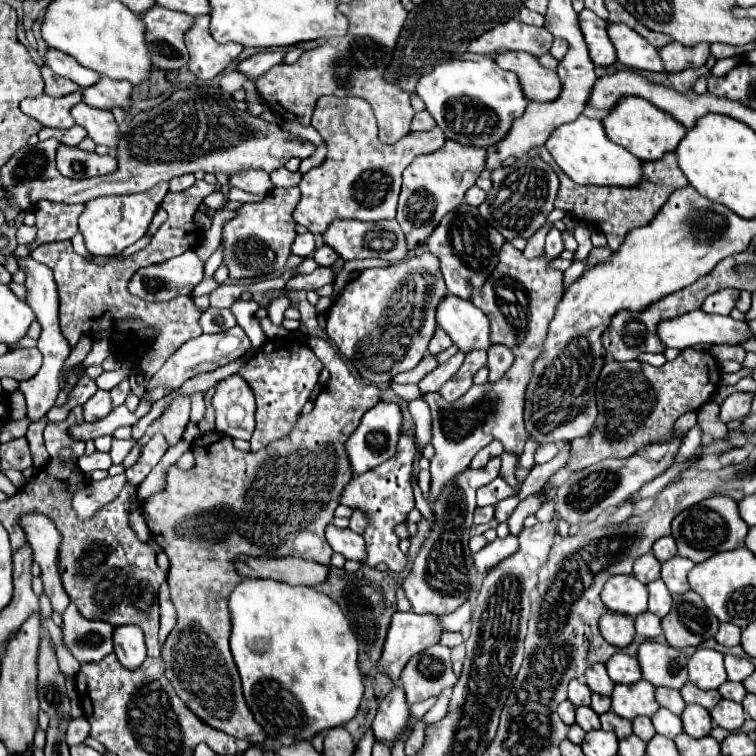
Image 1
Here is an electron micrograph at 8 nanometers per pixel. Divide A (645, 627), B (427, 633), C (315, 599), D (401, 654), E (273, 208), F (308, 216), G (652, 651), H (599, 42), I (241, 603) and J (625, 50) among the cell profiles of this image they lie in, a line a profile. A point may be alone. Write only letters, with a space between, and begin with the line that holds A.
A
B D
C I
E
F
G
H
J

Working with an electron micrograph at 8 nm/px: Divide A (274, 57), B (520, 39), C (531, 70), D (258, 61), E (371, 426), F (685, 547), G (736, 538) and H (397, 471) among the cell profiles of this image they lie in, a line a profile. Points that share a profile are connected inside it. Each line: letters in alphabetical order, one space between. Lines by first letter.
A D
B
C
E
F G
H

